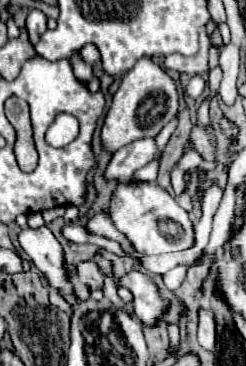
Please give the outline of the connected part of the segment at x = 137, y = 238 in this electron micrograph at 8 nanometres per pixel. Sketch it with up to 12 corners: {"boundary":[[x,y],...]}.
{"boundary":[[118,182],[110,220],[138,252],[194,244],[188,212],[162,186]]}

